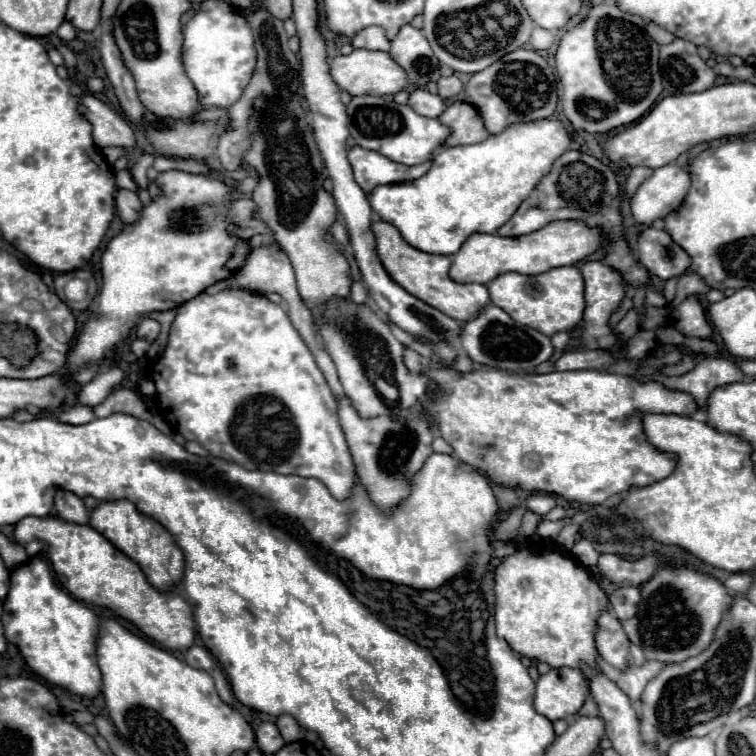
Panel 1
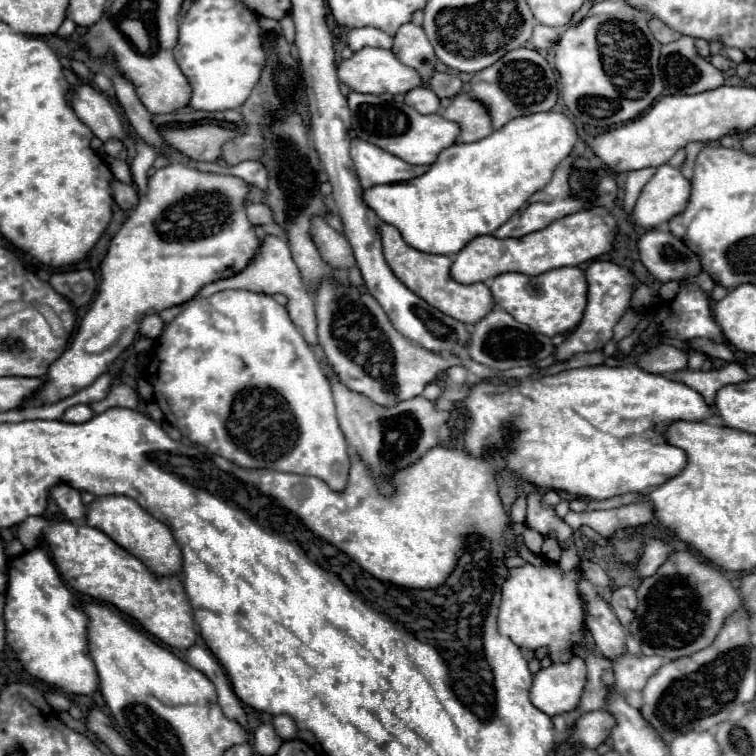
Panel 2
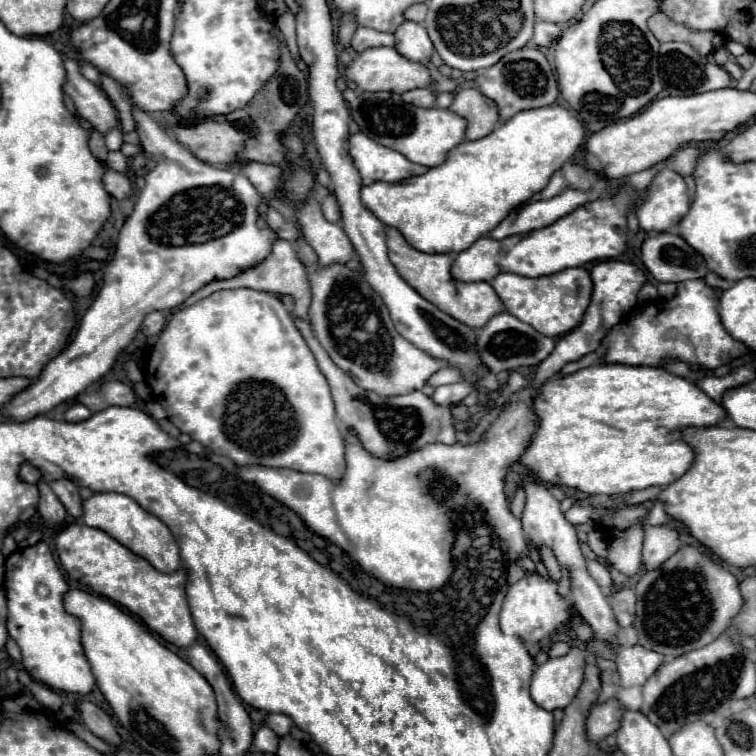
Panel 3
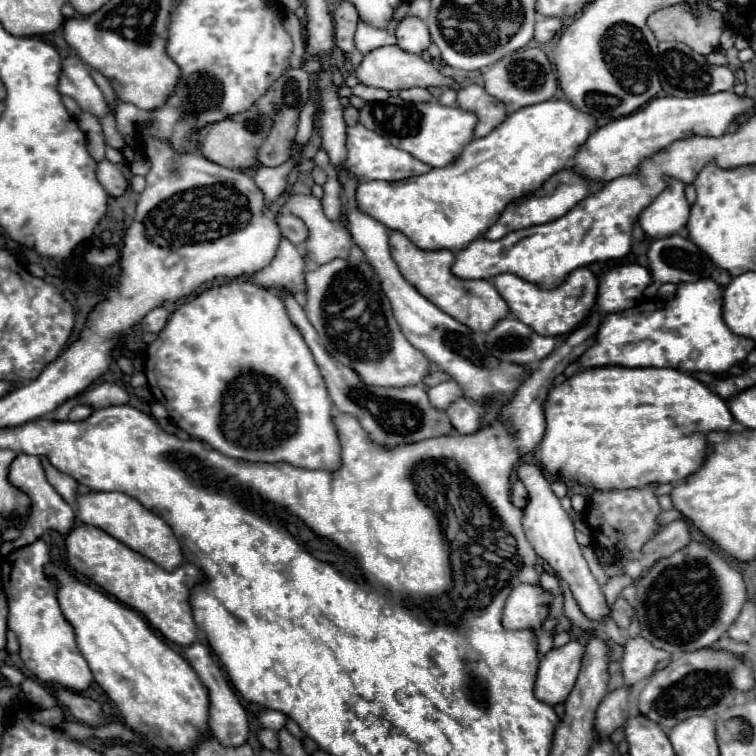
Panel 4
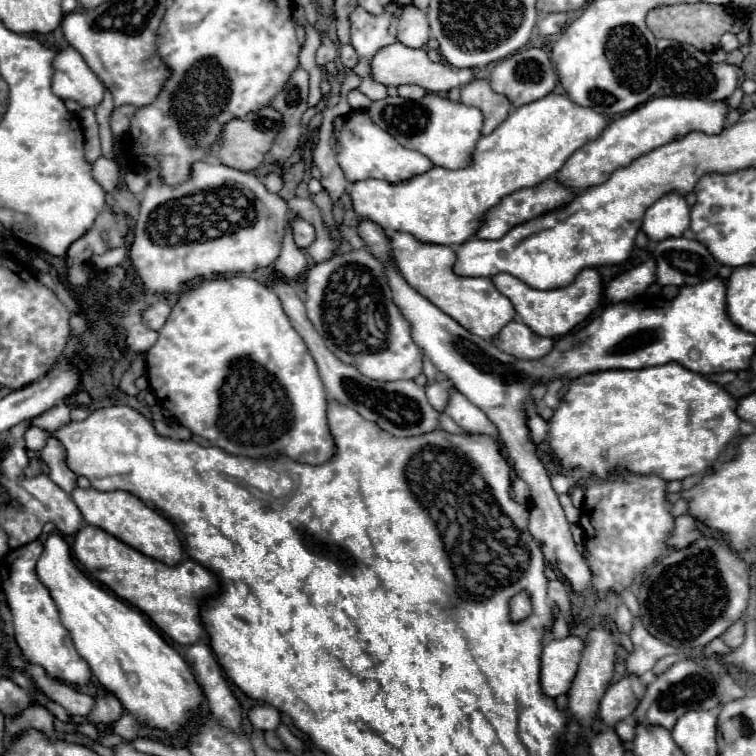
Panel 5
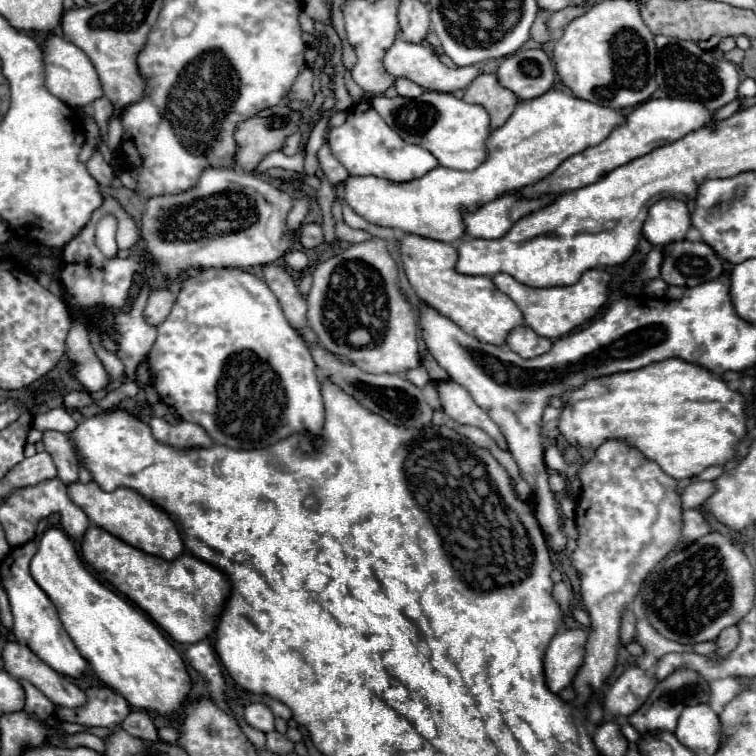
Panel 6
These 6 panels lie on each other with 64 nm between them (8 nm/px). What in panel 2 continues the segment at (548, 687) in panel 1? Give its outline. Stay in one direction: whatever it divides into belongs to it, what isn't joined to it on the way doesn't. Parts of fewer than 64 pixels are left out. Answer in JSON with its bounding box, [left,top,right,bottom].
[530,656,586,716]

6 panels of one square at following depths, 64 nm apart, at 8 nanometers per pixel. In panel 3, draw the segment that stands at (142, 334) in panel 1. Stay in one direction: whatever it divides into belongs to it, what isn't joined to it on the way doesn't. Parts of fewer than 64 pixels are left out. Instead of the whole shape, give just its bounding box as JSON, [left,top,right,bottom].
[140,310,166,336]

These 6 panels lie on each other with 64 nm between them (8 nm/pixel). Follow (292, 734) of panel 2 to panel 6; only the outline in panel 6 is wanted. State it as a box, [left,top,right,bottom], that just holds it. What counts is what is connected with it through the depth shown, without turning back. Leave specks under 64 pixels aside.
[244,702,274,732]

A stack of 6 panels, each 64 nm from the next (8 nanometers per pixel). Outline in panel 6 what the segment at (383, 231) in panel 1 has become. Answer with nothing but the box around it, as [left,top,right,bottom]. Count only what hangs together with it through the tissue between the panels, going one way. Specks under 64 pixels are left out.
[398,234,524,346]

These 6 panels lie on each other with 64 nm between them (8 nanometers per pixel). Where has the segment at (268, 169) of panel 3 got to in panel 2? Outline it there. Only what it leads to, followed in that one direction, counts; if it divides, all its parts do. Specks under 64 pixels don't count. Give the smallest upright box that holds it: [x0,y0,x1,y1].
[190,162,268,190]

